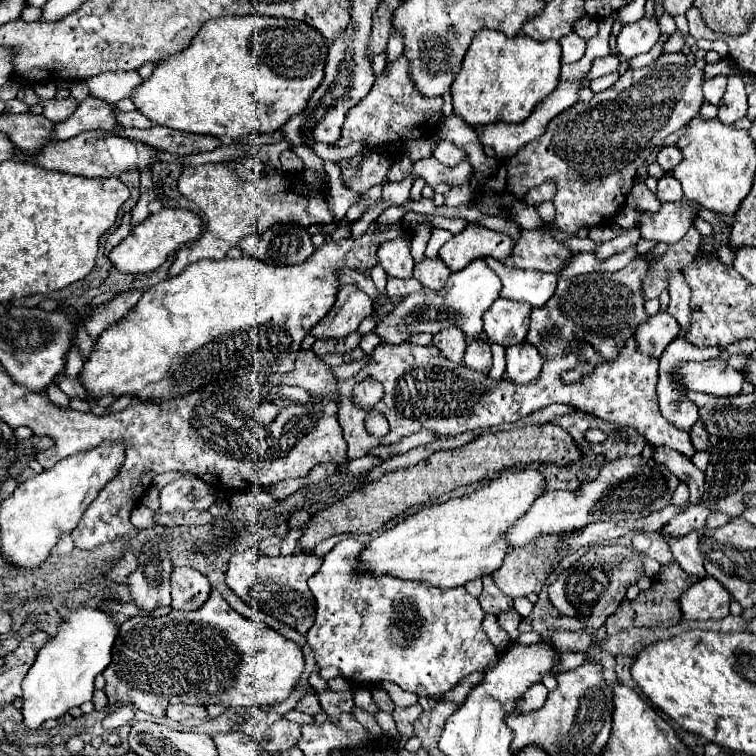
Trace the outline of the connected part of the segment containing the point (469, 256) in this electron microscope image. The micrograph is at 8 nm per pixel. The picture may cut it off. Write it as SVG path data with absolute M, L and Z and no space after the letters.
M469 224L441 246L439 258L451 272L457 272L479 256L491 256L503 262L511 256L511 250L513 240L507 234L493 232L481 224Z

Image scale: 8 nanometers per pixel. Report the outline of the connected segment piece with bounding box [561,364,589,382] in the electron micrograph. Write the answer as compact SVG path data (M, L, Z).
M581 364L581 368L571 368L569 372L563 372L561 378L563 382L577 382L581 376L585 376L585 372L589 372L589 364Z

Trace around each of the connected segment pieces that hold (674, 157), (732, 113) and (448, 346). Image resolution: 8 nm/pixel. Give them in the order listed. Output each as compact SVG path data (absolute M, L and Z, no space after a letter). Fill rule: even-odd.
M667 146L667 148L661 148L659 154L657 154L657 164L663 168L663 170L673 170L677 164L681 162L681 150L677 146Z
M729 76L727 92L719 102L719 120L723 124L733 124L747 114L747 92L741 76Z
M451 326L451 328L443 328L441 332L433 334L433 346L437 346L441 354L449 358L451 362L461 362L467 342L465 342L465 334L459 328Z

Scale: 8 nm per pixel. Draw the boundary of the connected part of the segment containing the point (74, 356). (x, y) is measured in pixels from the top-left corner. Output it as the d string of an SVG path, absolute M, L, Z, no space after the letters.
M73 346L73 348L69 350L69 356L67 356L67 366L65 366L65 374L67 374L69 378L77 378L77 380L79 380L81 368L83 368L81 352L77 350L77 346Z

